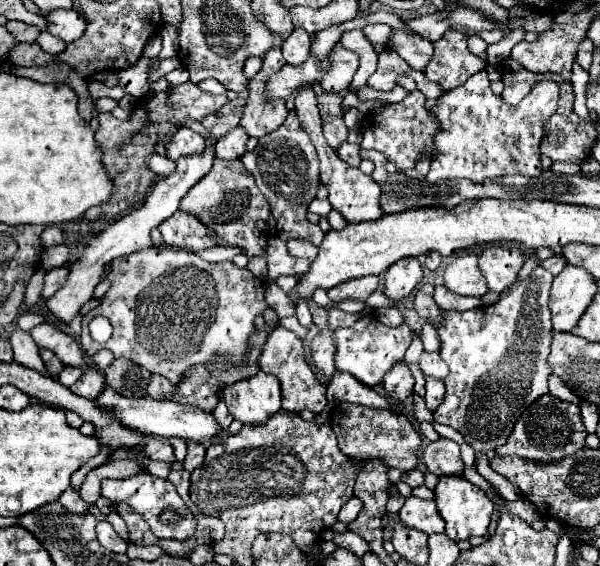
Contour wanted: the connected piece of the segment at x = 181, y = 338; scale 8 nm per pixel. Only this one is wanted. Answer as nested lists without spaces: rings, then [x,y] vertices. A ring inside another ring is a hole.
[[[156,248],[134,252],[130,256],[114,260],[114,264],[110,264],[110,272],[106,274],[106,278],[112,280],[112,286],[106,292],[104,302],[82,318],[80,344],[84,354],[90,358],[94,356],[94,352],[106,348],[114,354],[114,358],[128,358],[134,364],[168,378],[172,384],[178,384],[182,374],[192,364],[206,362],[212,354],[242,360],[248,350],[246,348],[248,336],[256,330],[254,318],[266,310],[262,280],[256,280],[246,268],[238,268],[232,262],[210,264],[190,252],[172,252]],[[96,316],[108,318],[114,328],[112,338],[104,346],[94,342],[88,332],[88,324]]]

